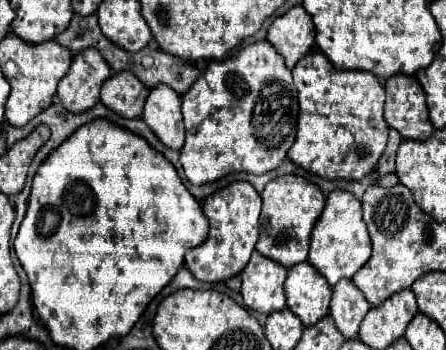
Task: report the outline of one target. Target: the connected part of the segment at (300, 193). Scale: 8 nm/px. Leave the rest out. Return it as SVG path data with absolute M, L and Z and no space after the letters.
M285 174L267 182L265 190L261 192L261 198L263 198L263 210L261 210L261 220L259 220L259 240L255 248L263 256L279 262L285 268L305 262L307 250L309 250L311 228L321 216L321 210L325 206L323 192L315 184L305 180L303 176Z

